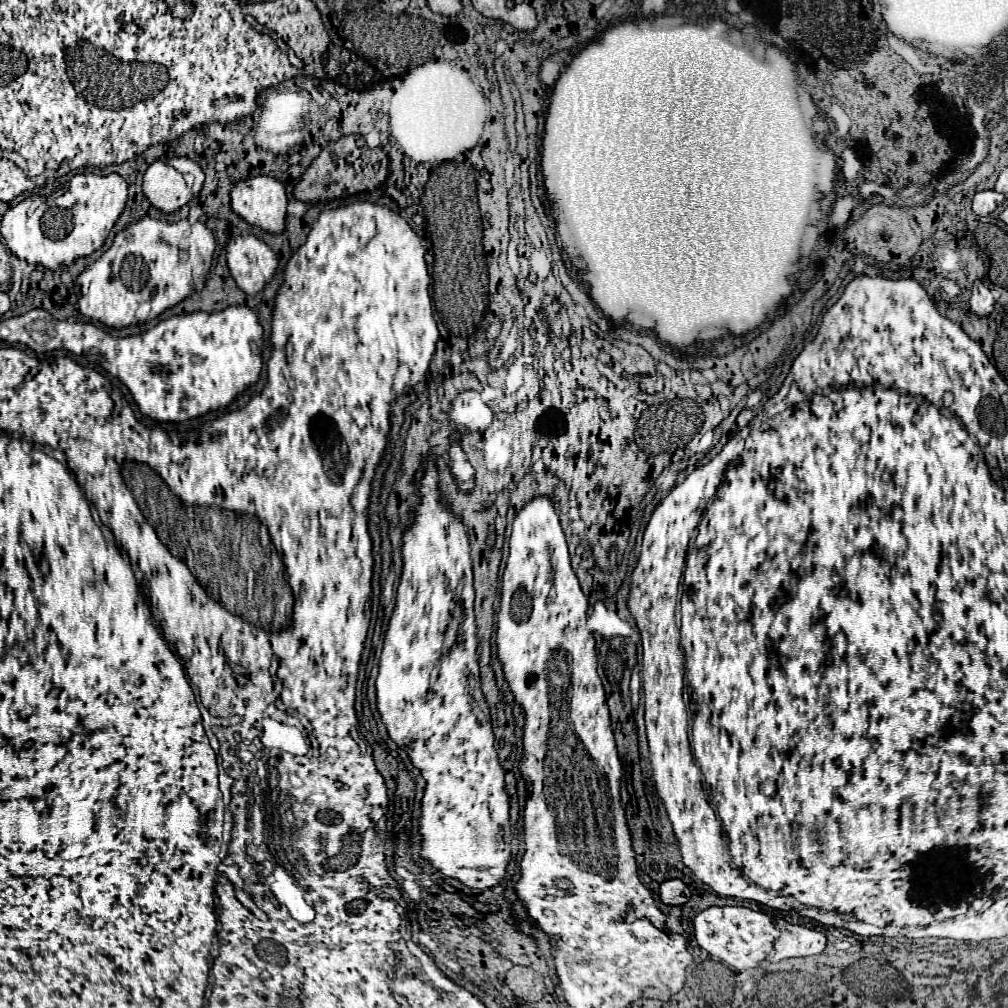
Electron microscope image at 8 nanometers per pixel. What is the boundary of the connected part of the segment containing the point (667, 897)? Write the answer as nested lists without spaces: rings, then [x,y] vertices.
[[[670,878],[660,884],[660,898],[664,904],[670,904],[670,906],[686,904],[690,900],[690,894],[692,894],[690,888],[678,878]]]

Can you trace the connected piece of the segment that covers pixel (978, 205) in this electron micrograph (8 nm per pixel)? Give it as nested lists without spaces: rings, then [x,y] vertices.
[[[984,190],[984,192],[976,192],[974,194],[974,204],[972,204],[972,210],[978,214],[978,216],[988,216],[996,210],[996,206],[1000,206],[1002,202],[1006,200],[1004,194],[996,192],[996,190]]]

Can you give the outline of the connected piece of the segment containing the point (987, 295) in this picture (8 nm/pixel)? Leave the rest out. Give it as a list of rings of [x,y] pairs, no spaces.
[[[976,280],[974,288],[972,288],[972,296],[970,296],[970,310],[974,314],[986,318],[994,312],[994,304],[996,304],[996,298],[990,292],[990,288],[984,286],[980,280]]]

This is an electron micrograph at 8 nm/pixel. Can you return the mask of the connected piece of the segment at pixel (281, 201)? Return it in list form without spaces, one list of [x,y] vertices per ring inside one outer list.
[[[270,176],[240,180],[232,190],[232,210],[248,224],[280,234],[286,230],[288,196],[282,182]]]

